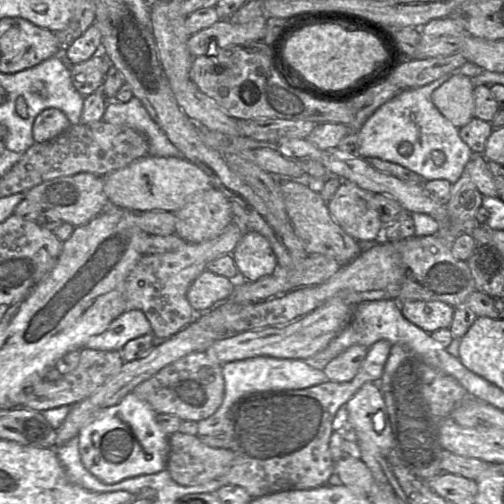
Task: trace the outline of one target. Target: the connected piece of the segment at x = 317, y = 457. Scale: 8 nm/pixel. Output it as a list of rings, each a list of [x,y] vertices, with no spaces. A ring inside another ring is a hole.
[[[381,339],[371,345],[358,372],[348,382],[326,381],[322,384],[282,391],[263,391],[239,399],[230,409],[227,417],[225,434],[230,439],[230,449],[234,452],[235,459],[229,471],[222,477],[226,485],[236,485],[244,488],[252,498],[259,498],[272,493],[286,490],[307,490],[327,485],[329,478],[334,473],[334,460],[329,450],[329,441],[332,435],[332,422],[338,409],[367,383],[378,383],[392,344]]]

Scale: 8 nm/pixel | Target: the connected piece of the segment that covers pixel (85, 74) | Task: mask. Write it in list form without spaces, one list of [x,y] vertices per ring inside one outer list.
[[[97,54],[71,69],[71,80],[75,89],[84,97],[101,91],[104,79],[112,66],[108,57]]]

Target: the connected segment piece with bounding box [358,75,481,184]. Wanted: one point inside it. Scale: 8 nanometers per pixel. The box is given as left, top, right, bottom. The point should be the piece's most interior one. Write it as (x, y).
(409, 130)

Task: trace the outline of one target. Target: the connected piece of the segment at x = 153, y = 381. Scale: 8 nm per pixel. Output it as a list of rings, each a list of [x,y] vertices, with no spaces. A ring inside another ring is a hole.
[[[208,351],[190,353],[162,368],[132,391],[156,413],[172,414],[182,421],[202,421],[214,414],[224,398],[222,364]]]

